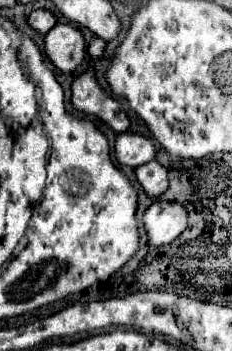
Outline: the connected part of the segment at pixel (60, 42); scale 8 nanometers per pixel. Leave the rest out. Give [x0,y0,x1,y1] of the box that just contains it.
[45,23,85,71]

